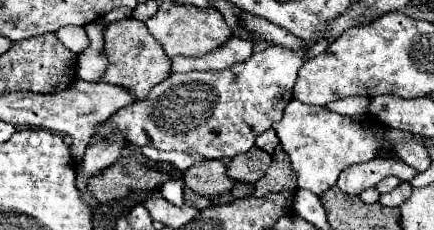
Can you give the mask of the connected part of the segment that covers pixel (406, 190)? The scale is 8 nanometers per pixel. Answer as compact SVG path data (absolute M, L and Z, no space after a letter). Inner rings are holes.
M401 183L401 185L399 185L399 187L395 187L391 193L381 195L379 203L387 203L387 205L401 205L401 203L405 203L405 201L409 199L411 189L413 189L413 187L411 187L409 183Z

